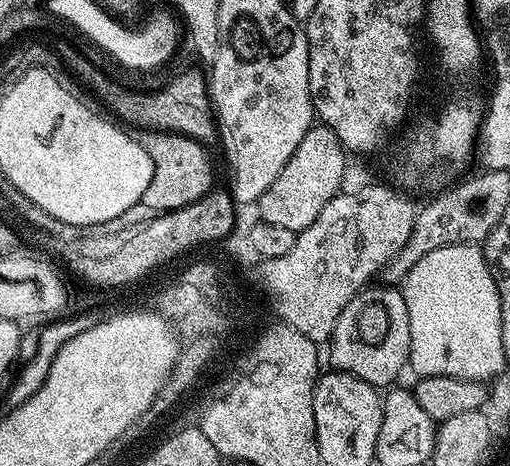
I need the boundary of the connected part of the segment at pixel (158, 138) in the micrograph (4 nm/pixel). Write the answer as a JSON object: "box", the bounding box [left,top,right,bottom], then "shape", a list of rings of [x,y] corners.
{"box":[135,131,213,213],"shape":[[[137,131],[135,137],[150,154],[150,162],[154,162],[154,174],[150,174],[150,186],[146,186],[146,194],[142,194],[140,202],[152,206],[158,213],[173,212],[182,206],[190,206],[198,198],[207,196],[213,191],[212,160],[203,143],[192,140],[188,136],[180,136],[177,132],[145,132]]]}

